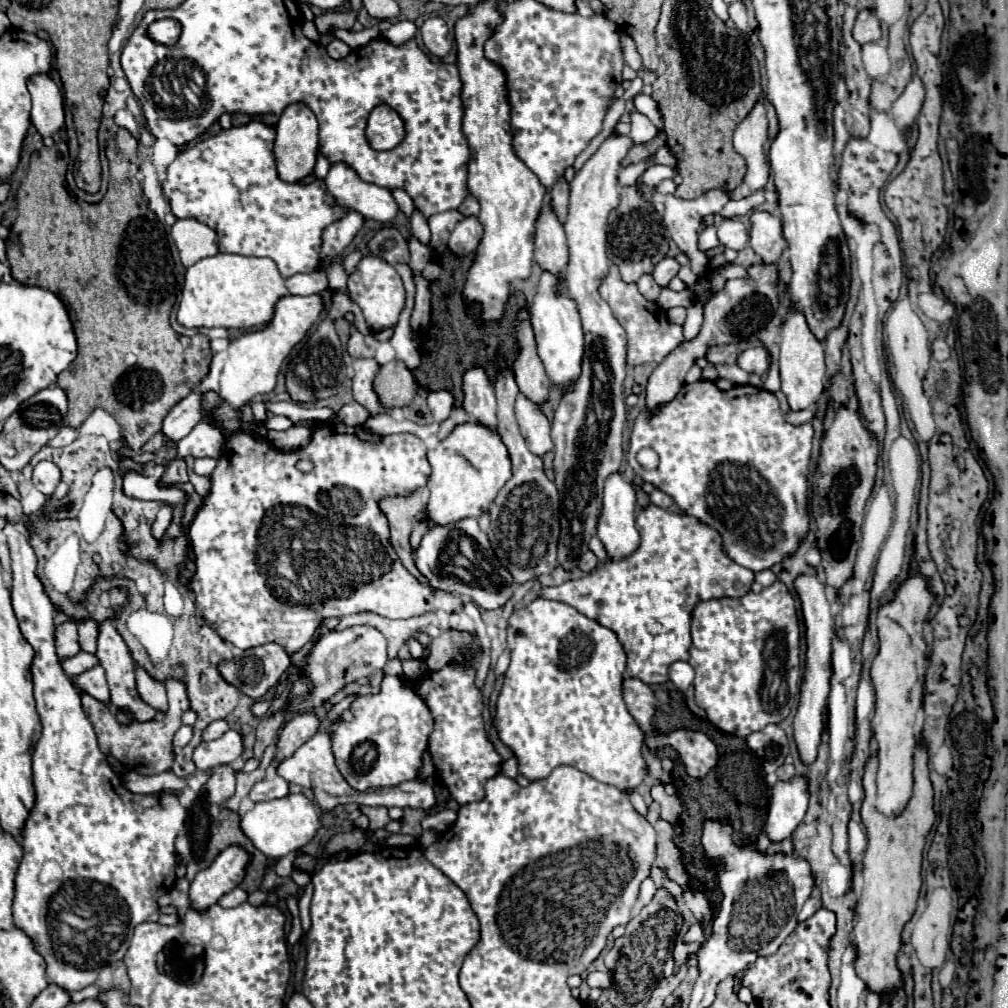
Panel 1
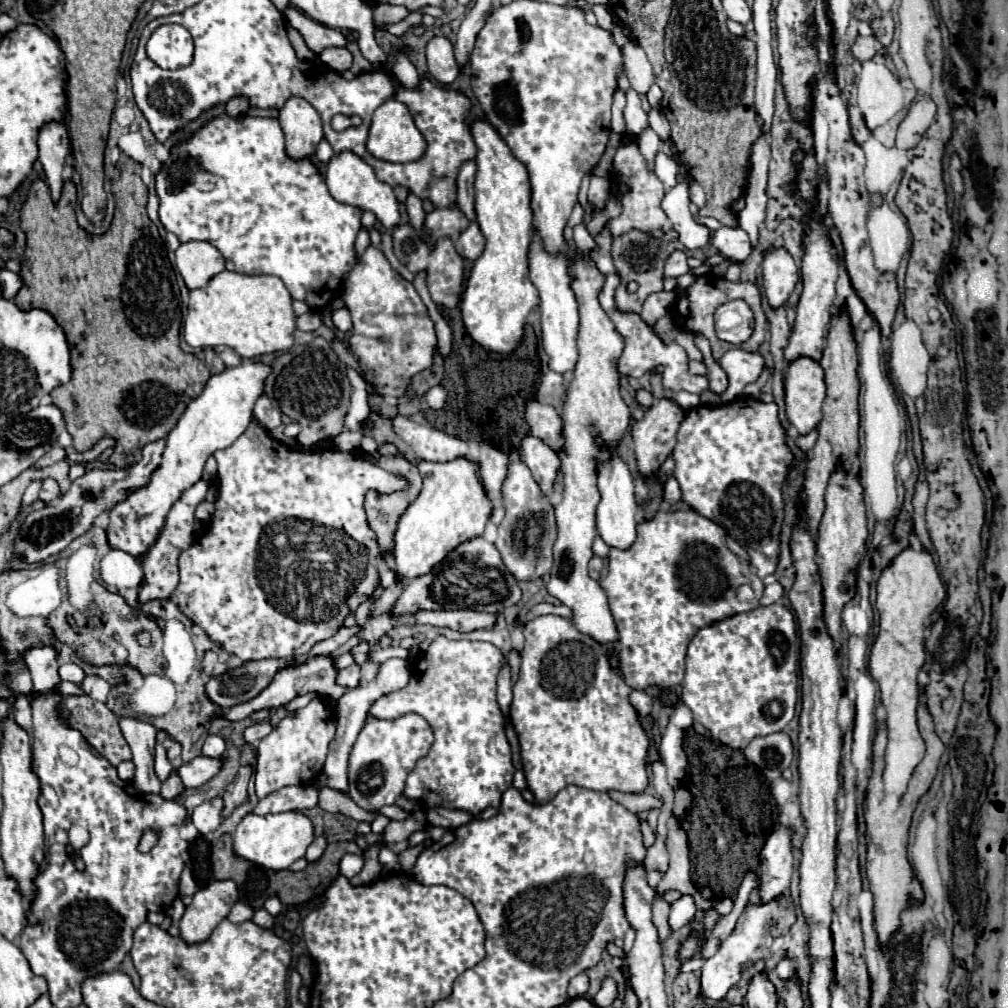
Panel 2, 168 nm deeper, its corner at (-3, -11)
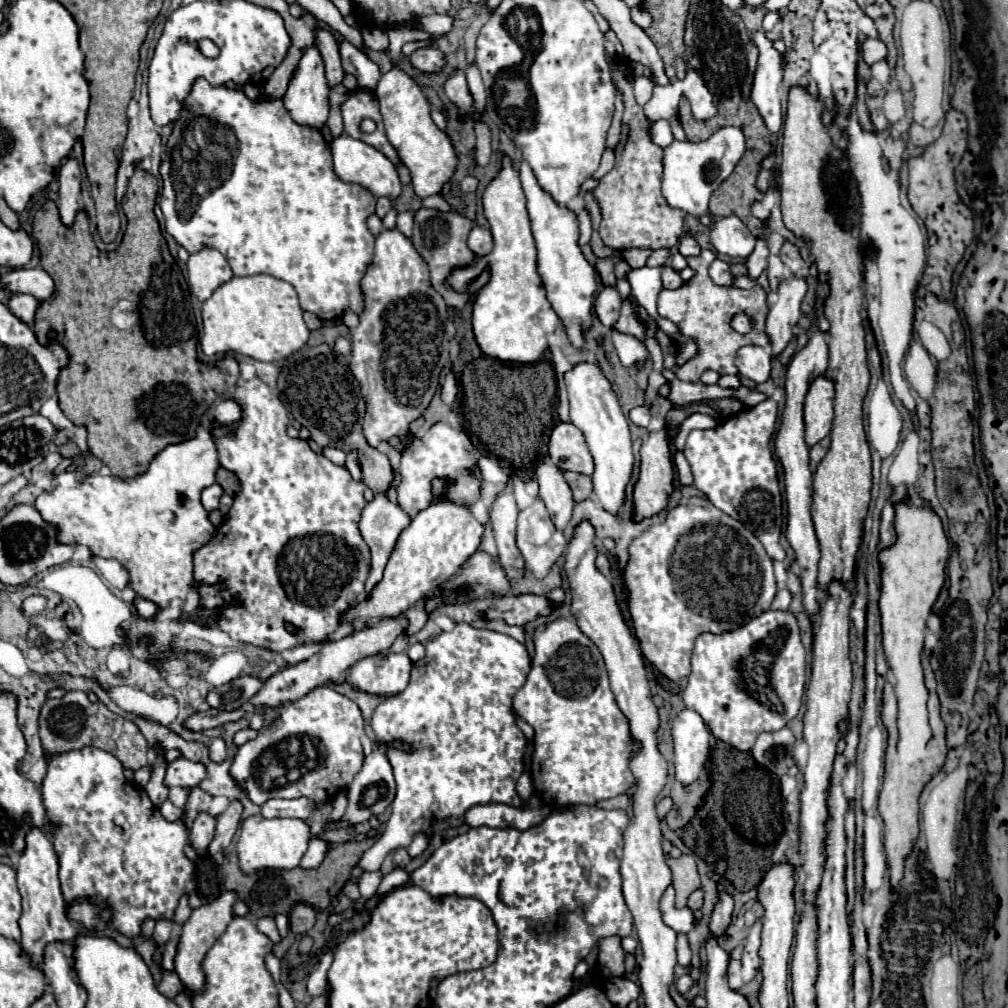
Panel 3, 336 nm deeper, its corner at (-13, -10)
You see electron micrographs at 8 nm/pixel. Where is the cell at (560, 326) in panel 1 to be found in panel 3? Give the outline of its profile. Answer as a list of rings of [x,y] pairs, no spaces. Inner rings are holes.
[[[526,162],[520,164],[518,172],[520,172],[522,190],[528,200],[532,234],[538,248],[538,274],[544,282],[552,308],[556,310],[562,324],[566,326],[570,342],[576,348],[582,348],[584,330],[592,322],[592,302],[594,302],[594,292],[598,288],[598,282],[596,282],[596,270],[586,262],[578,246],[578,218],[570,208],[560,206],[546,190],[540,188],[532,168]]]

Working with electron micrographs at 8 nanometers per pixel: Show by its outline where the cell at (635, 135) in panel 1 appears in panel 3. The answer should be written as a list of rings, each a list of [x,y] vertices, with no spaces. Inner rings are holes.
[[[638,76],[636,80],[634,80],[634,94],[636,94],[636,102],[640,104],[640,106],[644,106],[648,100],[650,100],[650,96],[652,96],[652,82],[650,82],[650,78],[648,76]]]

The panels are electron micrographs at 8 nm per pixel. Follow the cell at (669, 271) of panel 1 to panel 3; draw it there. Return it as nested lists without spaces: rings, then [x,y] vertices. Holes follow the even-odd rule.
[[[684,234],[682,236],[682,240],[680,240],[680,244],[678,244],[678,252],[682,254],[682,256],[698,256],[700,254],[700,244],[694,240],[694,236],[690,236],[690,234]]]

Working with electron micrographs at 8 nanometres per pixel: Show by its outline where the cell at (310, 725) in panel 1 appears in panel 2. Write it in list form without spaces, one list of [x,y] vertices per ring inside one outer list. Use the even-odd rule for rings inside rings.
[[[326,697],[310,701],[304,709],[286,715],[274,731],[258,745],[256,795],[262,799],[286,785],[314,785],[322,773],[328,743],[336,731],[336,713]]]

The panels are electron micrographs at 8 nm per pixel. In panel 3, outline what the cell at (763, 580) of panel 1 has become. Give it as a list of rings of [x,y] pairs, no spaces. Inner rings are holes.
[[[778,590],[776,598],[774,598],[774,602],[772,602],[772,610],[788,610],[790,600],[792,600],[792,596],[790,596],[788,590]]]

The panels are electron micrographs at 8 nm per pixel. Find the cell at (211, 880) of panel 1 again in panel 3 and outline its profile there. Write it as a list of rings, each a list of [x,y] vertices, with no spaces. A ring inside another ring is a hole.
[[[224,892],[214,902],[192,910],[192,916],[184,924],[184,930],[182,930],[178,948],[176,948],[176,956],[174,956],[174,970],[176,970],[178,978],[182,980],[186,992],[190,996],[204,992],[204,970],[202,970],[202,962],[206,958],[206,952],[220,938],[220,934],[224,934],[228,922],[232,920],[232,904],[234,904],[234,900],[236,900],[236,892]]]

